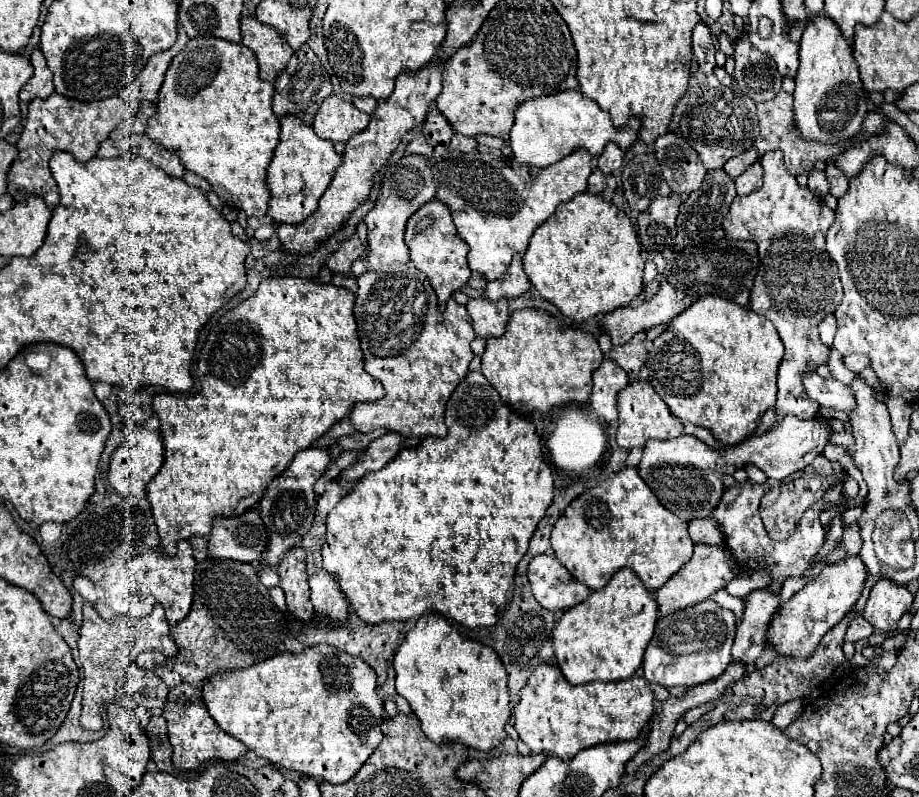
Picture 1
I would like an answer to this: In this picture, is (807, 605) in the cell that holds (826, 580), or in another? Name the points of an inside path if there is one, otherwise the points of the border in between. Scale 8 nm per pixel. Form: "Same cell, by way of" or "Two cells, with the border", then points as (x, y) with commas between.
Same cell, by way of (805, 603)

